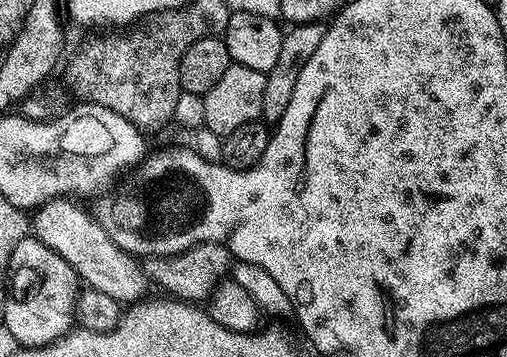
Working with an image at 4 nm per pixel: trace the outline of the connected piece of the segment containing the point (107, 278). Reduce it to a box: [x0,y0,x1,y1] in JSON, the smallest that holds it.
[30,197,146,305]

